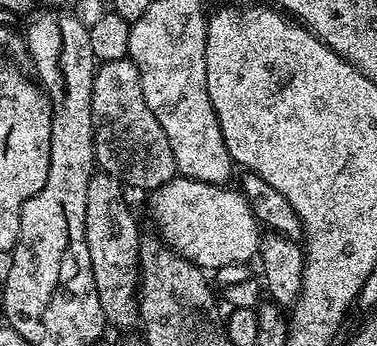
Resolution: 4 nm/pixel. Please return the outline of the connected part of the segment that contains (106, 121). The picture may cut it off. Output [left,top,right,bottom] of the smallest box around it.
[93,58,177,192]

